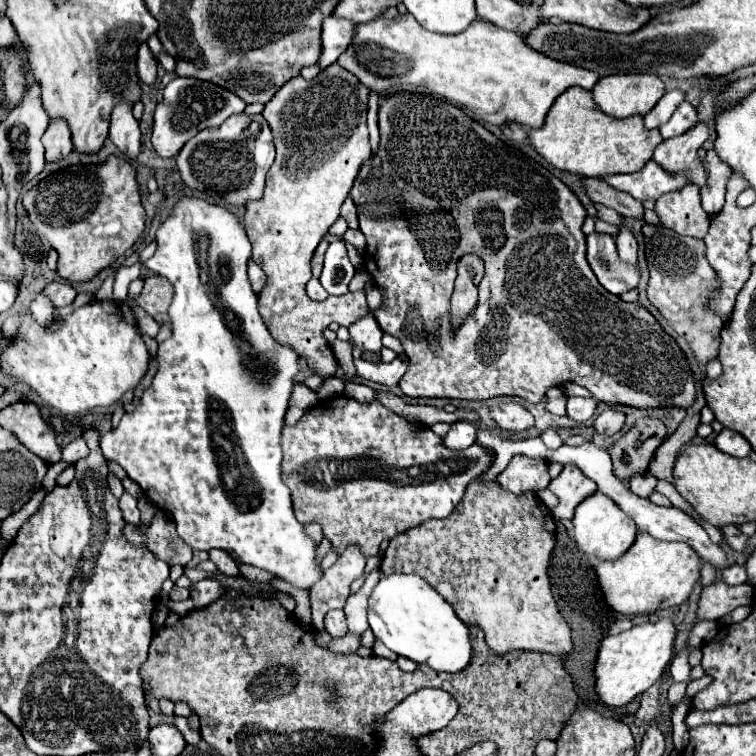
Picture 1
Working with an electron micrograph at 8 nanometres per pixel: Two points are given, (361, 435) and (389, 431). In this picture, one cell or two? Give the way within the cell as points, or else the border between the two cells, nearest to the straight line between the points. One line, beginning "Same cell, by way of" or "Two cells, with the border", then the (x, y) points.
Same cell, by way of (360, 432)

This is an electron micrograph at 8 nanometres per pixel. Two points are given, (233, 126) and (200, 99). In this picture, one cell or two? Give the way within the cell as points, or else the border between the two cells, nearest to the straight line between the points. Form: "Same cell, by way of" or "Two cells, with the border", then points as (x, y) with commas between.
Two cells, with the border (176, 158), (180, 149), (200, 131), (219, 127), (228, 117), (244, 112)

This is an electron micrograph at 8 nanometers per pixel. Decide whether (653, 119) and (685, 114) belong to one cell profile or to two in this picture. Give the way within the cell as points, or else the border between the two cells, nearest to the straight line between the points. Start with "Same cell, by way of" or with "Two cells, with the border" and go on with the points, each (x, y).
Two cells, with the border (659, 128), (672, 118), (674, 111), (676, 111), (676, 109), (680, 106), (680, 103), (683, 103), (686, 100)

